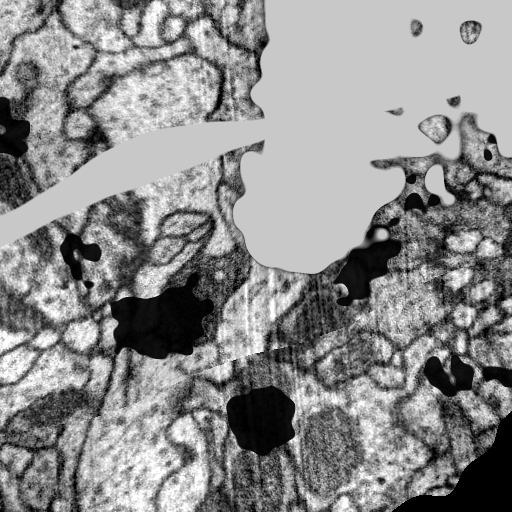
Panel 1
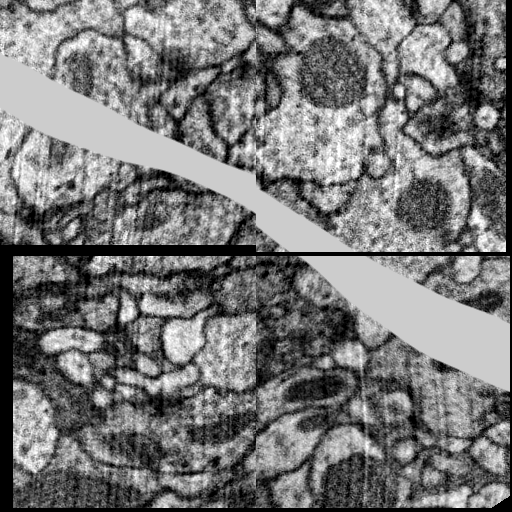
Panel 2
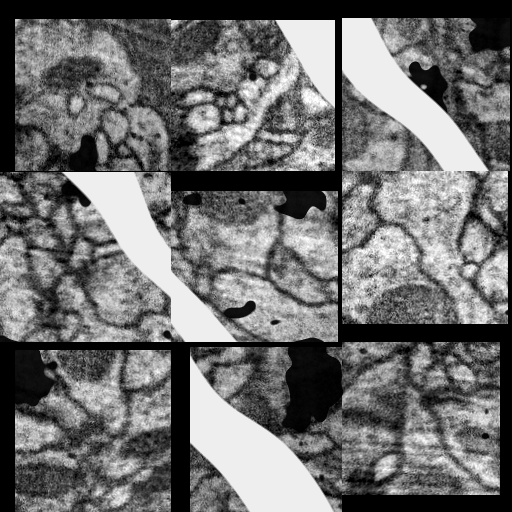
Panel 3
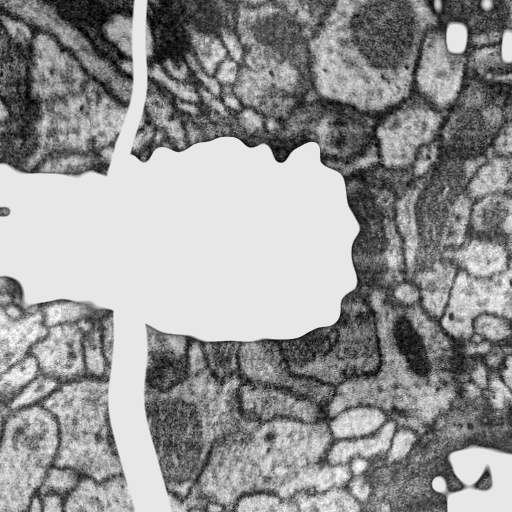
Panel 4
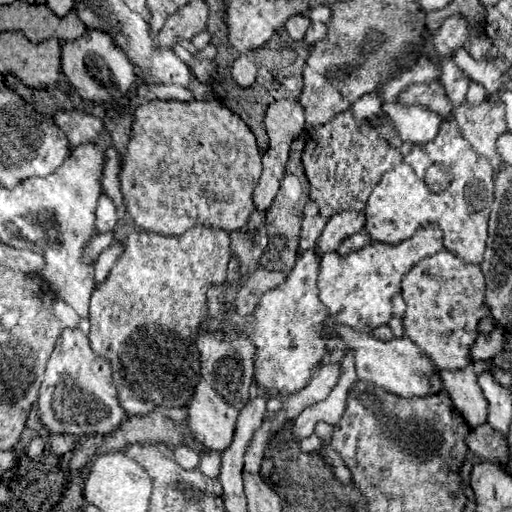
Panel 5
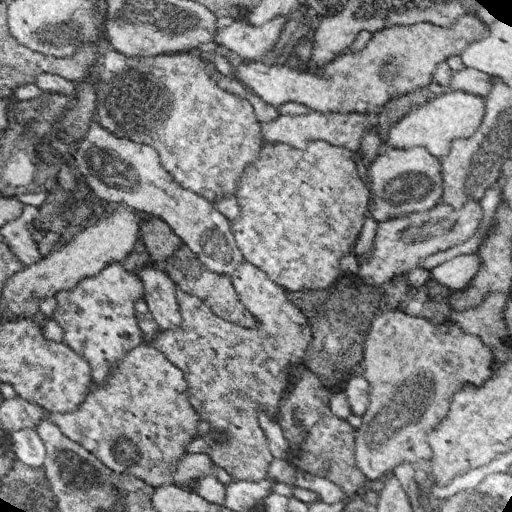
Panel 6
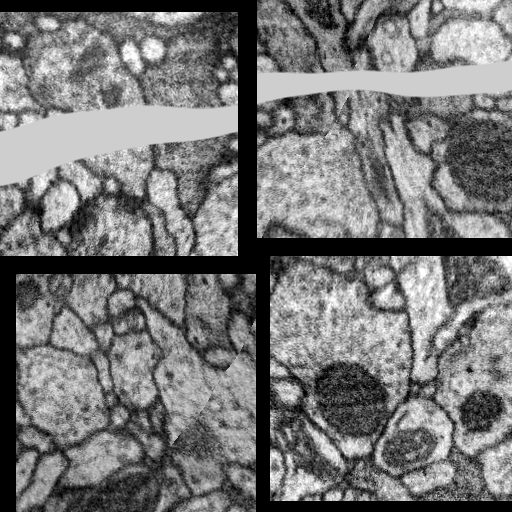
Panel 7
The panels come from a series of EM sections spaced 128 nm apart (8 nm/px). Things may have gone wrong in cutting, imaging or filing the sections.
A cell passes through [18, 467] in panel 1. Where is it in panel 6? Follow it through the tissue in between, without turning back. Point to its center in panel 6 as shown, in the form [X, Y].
[414, 366]

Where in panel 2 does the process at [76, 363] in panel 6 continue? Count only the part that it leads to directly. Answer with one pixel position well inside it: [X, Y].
[204, 25]

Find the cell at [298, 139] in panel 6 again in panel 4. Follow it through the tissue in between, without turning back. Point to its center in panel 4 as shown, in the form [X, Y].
[502, 175]

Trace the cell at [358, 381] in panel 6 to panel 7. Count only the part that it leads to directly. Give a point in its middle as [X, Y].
[155, 49]

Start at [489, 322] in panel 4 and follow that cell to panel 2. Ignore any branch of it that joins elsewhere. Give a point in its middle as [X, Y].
[455, 467]

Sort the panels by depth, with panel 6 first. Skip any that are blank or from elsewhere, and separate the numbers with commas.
6, 5, 7, 2, 3, 4, 1

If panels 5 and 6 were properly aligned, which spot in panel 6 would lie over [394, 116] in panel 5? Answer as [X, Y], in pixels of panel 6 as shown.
[241, 422]

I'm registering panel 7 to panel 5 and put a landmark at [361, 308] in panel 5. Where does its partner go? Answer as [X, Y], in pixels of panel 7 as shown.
[134, 392]

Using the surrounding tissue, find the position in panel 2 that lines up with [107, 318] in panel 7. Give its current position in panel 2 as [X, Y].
[172, 117]

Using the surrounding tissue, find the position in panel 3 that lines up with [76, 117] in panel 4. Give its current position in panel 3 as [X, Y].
[389, 395]

